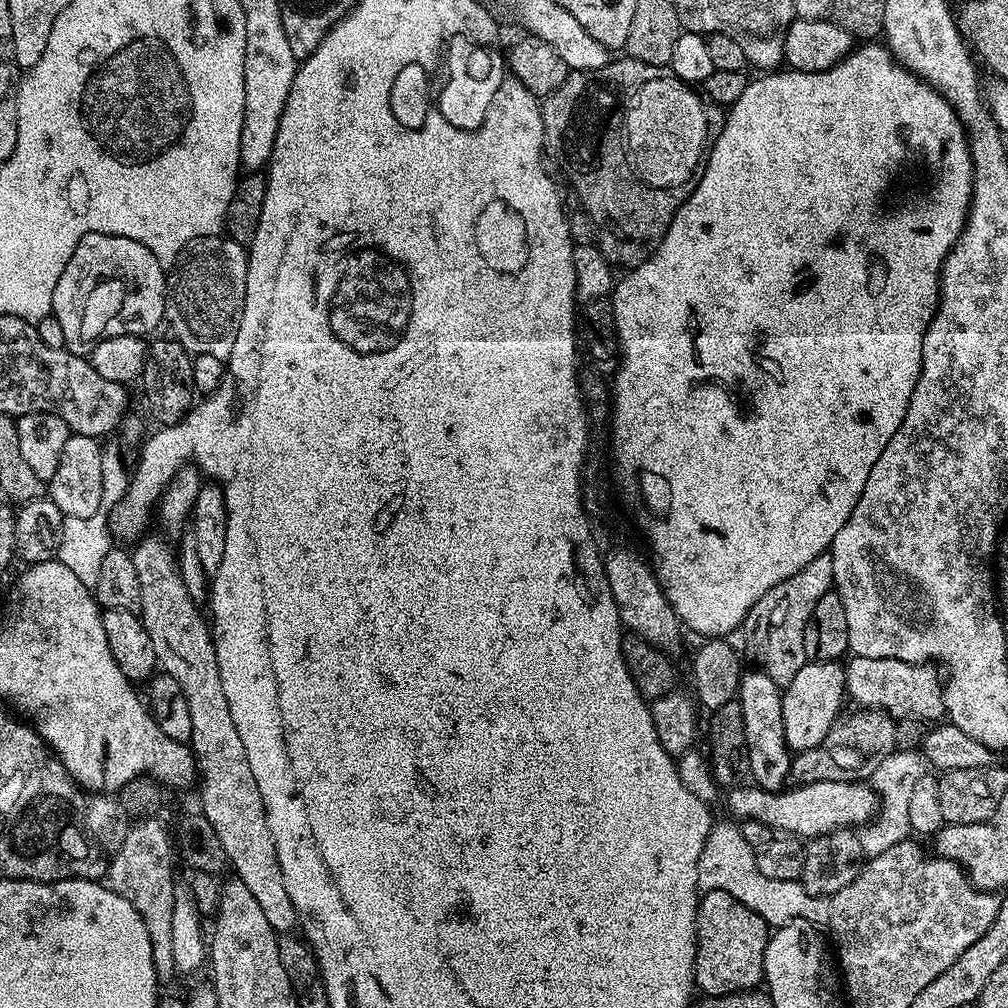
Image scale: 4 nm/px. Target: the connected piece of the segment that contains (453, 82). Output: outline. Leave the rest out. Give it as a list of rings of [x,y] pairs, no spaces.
[[[464,35],[449,37],[444,50],[444,59],[448,66],[448,86],[439,89],[440,100],[446,120],[453,128],[475,131],[485,118],[490,102],[497,93],[498,86],[506,78],[506,66],[503,57],[494,56],[483,45],[468,39]]]

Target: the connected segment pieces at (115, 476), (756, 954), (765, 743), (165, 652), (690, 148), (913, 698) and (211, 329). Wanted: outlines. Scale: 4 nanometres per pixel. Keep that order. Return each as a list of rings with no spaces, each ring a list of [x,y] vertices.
[[[109,437],[102,445],[102,501],[99,509],[90,518],[65,517],[62,528],[62,542],[59,544],[57,559],[64,566],[69,567],[82,584],[94,588],[98,582],[99,571],[102,570],[102,560],[112,547],[112,535],[109,525],[109,515],[114,506],[125,496],[125,490],[129,484],[130,470],[124,460],[124,448],[117,437]]]
[[[722,890],[703,893],[696,906],[695,987],[705,996],[721,996],[755,989],[764,978],[764,955],[769,935],[770,925],[758,914],[754,914],[754,910],[750,910],[750,906],[743,904],[740,899],[730,898],[730,894]]]
[[[745,671],[741,675],[738,693],[738,701],[745,722],[746,747],[748,748],[747,771],[756,787],[765,788],[768,792],[778,792],[788,784],[788,771],[793,757],[782,726],[782,688],[781,685],[774,683],[765,672],[751,671]]]
[[[148,534],[135,541],[131,554],[134,570],[138,570],[138,582],[142,585],[142,606],[138,615],[146,626],[146,634],[150,634],[159,671],[170,674],[170,678],[178,678],[178,686],[182,686],[182,694],[186,694],[186,703],[190,706],[190,747],[196,758],[199,788],[201,787],[199,807],[210,826],[214,826],[214,834],[218,834],[222,841],[231,871],[236,871],[233,872],[235,877],[250,886],[250,894],[254,894],[258,906],[262,906],[272,929],[277,934],[291,933],[294,929],[292,927],[297,927],[298,924],[296,907],[294,902],[290,902],[290,894],[286,894],[286,882],[282,882],[274,834],[270,834],[270,822],[264,809],[262,794],[258,794],[258,782],[254,782],[254,773],[250,770],[250,758],[246,758],[246,746],[242,746],[242,738],[234,727],[234,718],[230,718],[230,702],[226,702],[226,693],[222,690],[222,674],[218,670],[209,621],[205,613],[204,616],[200,613],[201,605],[191,600],[183,585],[173,545],[171,548],[162,537]]]
[[[660,80],[648,84],[634,98],[628,112],[628,142],[634,166],[654,184],[682,182],[694,160],[702,160],[710,144],[708,112],[701,93],[680,80]]]
[[[852,656],[849,661],[844,669],[844,687],[853,705],[861,709],[880,709],[893,718],[913,716],[916,720],[932,720],[928,722],[939,721],[945,715],[942,676],[940,680],[931,663],[911,664],[894,658],[861,656]]]
[[[226,234],[194,238],[177,254],[174,263],[167,269],[164,285],[164,318],[167,327],[172,327],[171,335],[180,341],[181,346],[193,354],[210,354],[214,358],[227,361],[234,350],[234,338],[238,338],[238,326],[242,322],[242,310],[246,306],[246,270],[248,269],[248,250],[245,245],[234,242]]]

